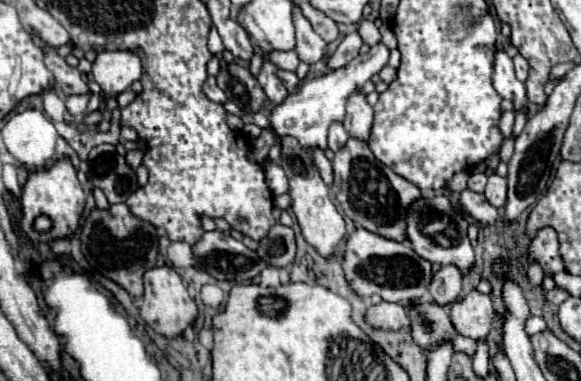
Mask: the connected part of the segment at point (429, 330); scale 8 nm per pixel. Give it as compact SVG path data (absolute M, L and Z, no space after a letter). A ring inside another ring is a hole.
M414 303L408 307L408 315L410 315L410 331L414 335L414 341L430 351L434 349L438 343L442 343L444 339L452 339L454 341L454 351L462 351L472 355L476 349L476 341L466 339L462 335L458 335L450 323L450 315L444 307L440 305L428 305L428 303Z

